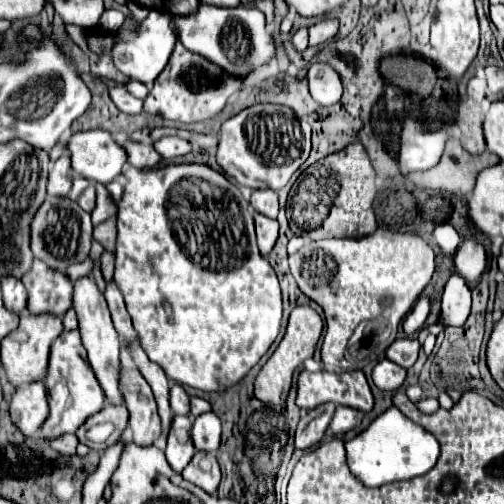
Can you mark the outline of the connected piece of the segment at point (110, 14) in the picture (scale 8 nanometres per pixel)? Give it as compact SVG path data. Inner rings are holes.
M106 10L98 22L98 26L104 30L104 32L116 32L122 24L124 24L126 16L118 10Z

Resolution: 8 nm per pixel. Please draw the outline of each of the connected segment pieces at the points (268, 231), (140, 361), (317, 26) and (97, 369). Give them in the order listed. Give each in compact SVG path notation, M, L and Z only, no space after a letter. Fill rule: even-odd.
M254 214L254 222L256 222L256 236L258 236L260 254L266 258L278 240L278 222L264 218L262 214Z
M140 344L132 346L132 358L134 358L140 374L150 384L154 398L158 402L158 414L162 418L162 438L164 438L164 434L168 434L168 426L172 422L172 410L170 410L170 402L168 402L168 378L160 366L156 366L154 362L148 360L148 356Z
M322 18L322 20L314 22L308 30L310 30L310 46L318 46L318 44L336 36L338 20L336 18Z
M84 276L74 284L74 310L78 314L82 346L88 352L88 362L96 374L96 380L100 382L106 400L110 404L124 404L120 394L120 338L116 338L116 330L108 314L108 304L104 302L102 292L90 276Z

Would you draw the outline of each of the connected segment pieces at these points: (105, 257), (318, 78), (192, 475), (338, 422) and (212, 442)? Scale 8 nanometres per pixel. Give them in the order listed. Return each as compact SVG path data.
M108 252L102 254L102 258L100 258L100 270L102 270L104 280L110 282L112 274L114 274L114 254L108 254Z
M316 62L308 70L310 94L320 106L332 106L342 96L342 84L338 72L322 62Z
M196 452L190 460L190 464L182 470L182 476L200 486L202 490L208 490L210 494L216 492L218 484L220 484L220 468L216 462L214 454L204 454L204 452Z
M338 406L334 412L334 418L330 422L330 428L334 434L342 434L342 432L352 430L356 424L360 424L362 418L364 418L364 414L360 410L350 408L350 406Z
M214 412L196 416L190 434L196 450L216 452L220 446L220 418Z

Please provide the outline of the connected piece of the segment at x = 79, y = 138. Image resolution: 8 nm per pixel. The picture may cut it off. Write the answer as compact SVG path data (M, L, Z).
M104 130L76 132L66 140L70 166L86 180L108 184L122 172L124 150Z

